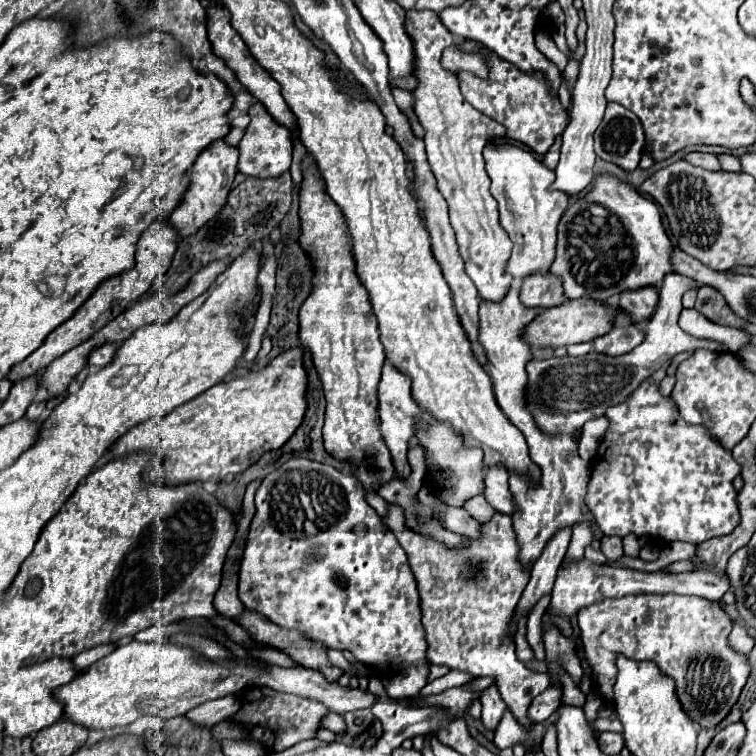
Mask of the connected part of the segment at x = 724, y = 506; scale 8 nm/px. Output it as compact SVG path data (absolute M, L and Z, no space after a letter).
M647 378L645 382L641 382L641 386L629 394L627 400L623 400L621 404L609 408L605 412L605 418L609 420L609 428L605 430L603 434L603 440L601 444L597 446L597 456L591 464L591 478L589 478L589 490L587 490L587 508L589 512L593 514L593 518L597 520L601 532L605 536L619 536L619 538L625 538L629 532L635 534L637 538L641 536L649 536L653 544L657 546L665 546L669 542L675 542L675 540L683 540L683 542L691 542L691 544L701 544L709 538L715 538L715 536L725 536L725 534L731 534L737 524L741 522L739 520L739 508L737 508L737 490L733 488L733 480L741 474L741 466L733 460L731 456L731 450L725 450L711 434L705 426L701 424L689 424L685 422L681 416L679 416L679 410L675 406L675 402L671 398L665 398L661 396L659 392L659 384L655 384L651 378Z

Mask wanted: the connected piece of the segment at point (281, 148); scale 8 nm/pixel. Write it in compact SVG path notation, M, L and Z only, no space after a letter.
M259 102L253 104L247 114L251 122L245 130L245 136L239 142L239 172L253 178L277 178L285 174L291 168L291 152L293 152L289 130L279 126Z

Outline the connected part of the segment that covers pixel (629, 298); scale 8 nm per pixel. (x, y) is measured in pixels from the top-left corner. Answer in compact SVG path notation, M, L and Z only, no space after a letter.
M645 288L645 290L627 290L625 294L621 294L619 306L625 314L629 314L629 320L635 324L643 324L647 322L659 302L659 292L657 288Z

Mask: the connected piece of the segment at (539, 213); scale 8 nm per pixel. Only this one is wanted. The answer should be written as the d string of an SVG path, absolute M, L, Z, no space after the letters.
M489 142L487 148L483 150L483 158L485 158L485 170L491 178L491 196L497 200L499 204L499 216L501 216L501 226L505 228L505 232L509 234L511 242L513 242L513 254L509 258L507 270L513 278L527 278L529 274L535 272L547 272L551 262L553 262L553 254L555 254L555 236L557 236L557 224L567 208L569 198L555 190L551 184L555 182L555 172L551 172L549 168L545 168L531 152L519 148L519 146L511 146L511 144L495 144Z

